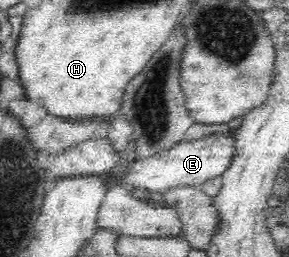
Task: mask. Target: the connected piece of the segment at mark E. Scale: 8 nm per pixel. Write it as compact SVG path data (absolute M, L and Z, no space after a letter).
M212 133L202 138L180 141L168 150L162 150L142 160L131 160L130 166L120 183L130 188L140 188L152 194L163 194L165 190L180 185L200 187L216 176L222 176L233 164L236 152L236 135L232 133Z

